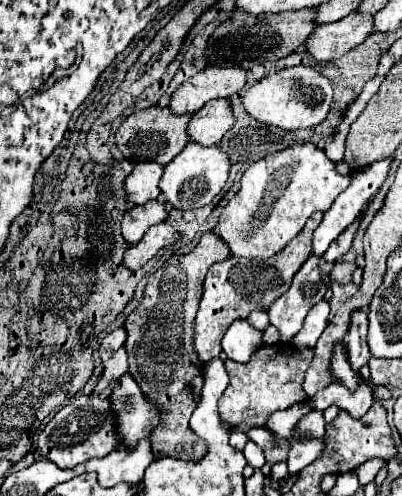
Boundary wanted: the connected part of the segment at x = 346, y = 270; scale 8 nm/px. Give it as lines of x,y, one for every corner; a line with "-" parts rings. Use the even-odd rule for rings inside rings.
341,261
341,263
335,263
333,271
331,271
331,279
345,285
351,281
351,275
353,271
357,269
357,263
347,263
347,261

